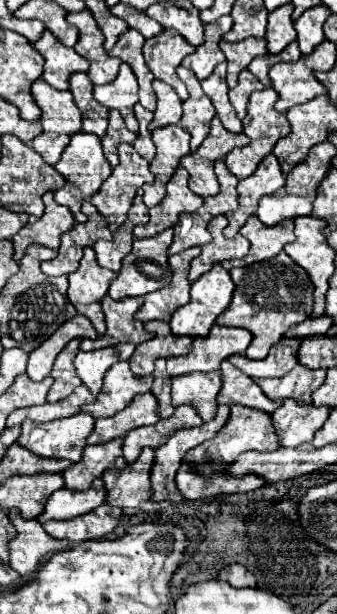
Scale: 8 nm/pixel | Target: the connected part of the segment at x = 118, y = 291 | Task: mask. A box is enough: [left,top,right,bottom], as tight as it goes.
[108,229,172,299]

